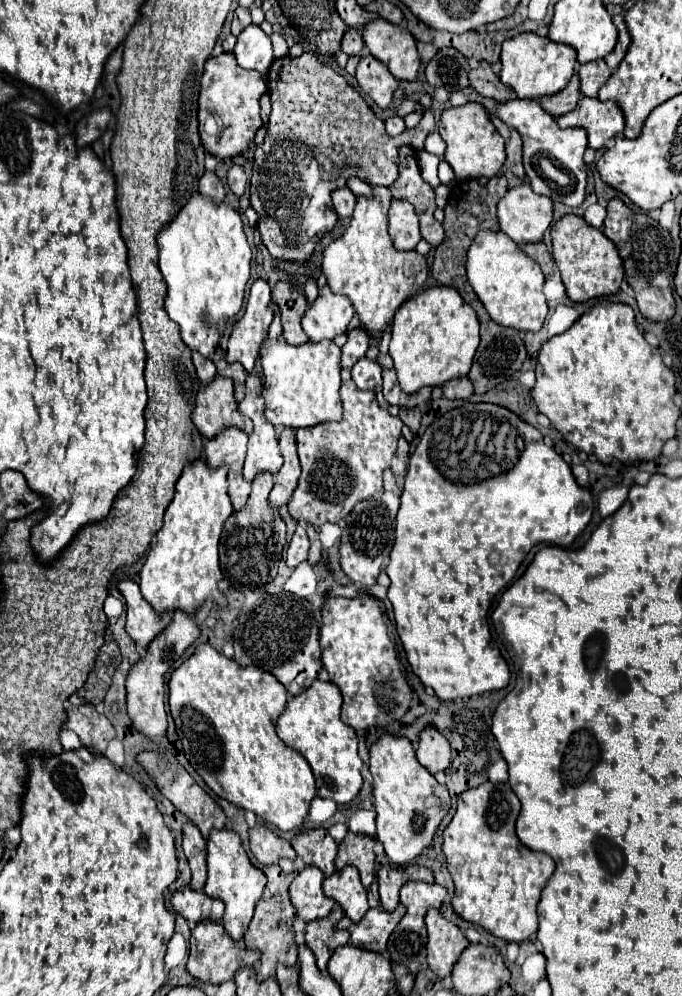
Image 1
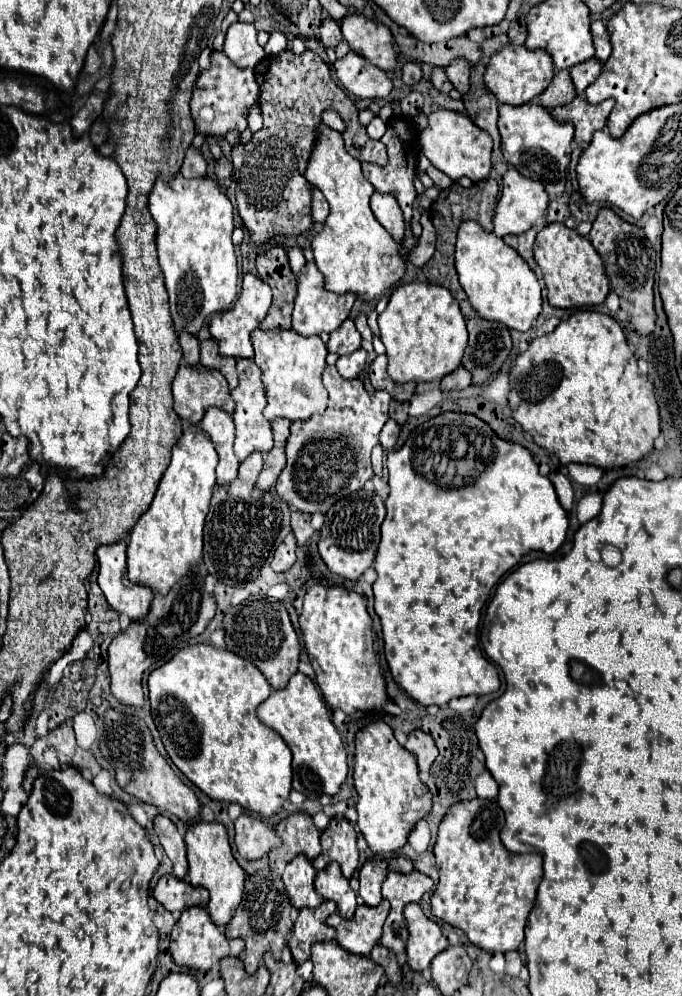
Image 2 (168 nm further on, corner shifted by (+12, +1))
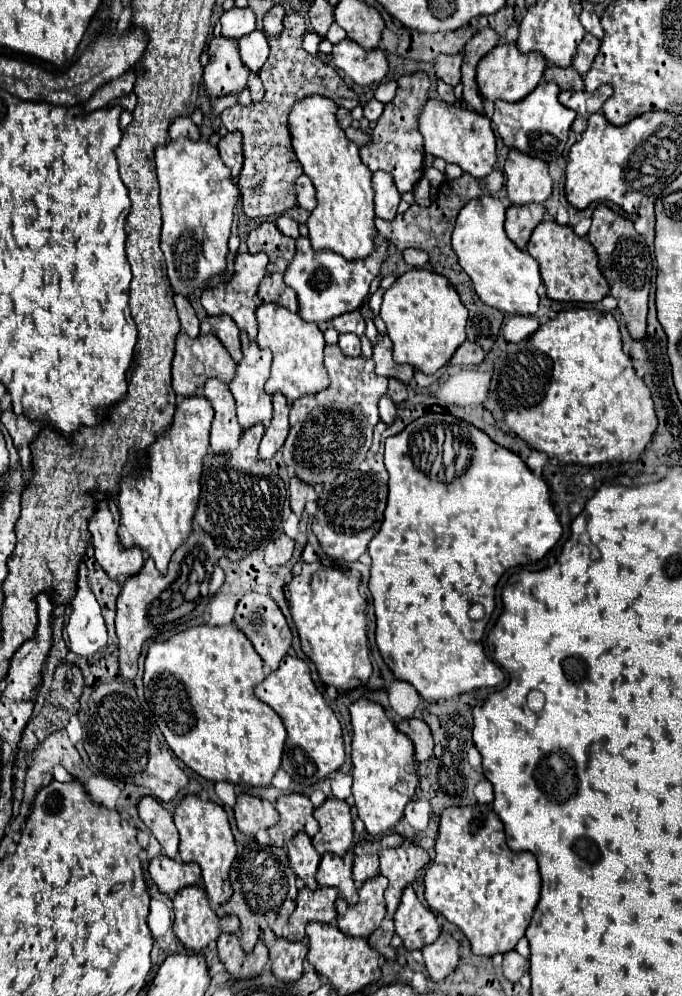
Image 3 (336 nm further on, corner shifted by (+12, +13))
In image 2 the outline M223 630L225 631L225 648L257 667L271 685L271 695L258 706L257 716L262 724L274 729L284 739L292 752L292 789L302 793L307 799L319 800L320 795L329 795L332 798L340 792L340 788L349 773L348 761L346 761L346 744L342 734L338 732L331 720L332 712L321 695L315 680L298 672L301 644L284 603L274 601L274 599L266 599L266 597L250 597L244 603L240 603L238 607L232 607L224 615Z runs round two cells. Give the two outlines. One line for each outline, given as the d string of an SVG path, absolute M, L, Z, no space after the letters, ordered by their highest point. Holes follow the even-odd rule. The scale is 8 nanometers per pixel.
M250 597L238 607L232 607L223 617L225 648L252 663L263 674L272 690L284 689L298 672L301 644L292 626L289 611L282 601L266 597Z
M296 672L284 689L272 690L268 699L257 709L258 720L274 729L292 752L292 789L307 799L319 800L320 795L331 798L340 792L348 775L346 744L331 720L332 712L315 680Z

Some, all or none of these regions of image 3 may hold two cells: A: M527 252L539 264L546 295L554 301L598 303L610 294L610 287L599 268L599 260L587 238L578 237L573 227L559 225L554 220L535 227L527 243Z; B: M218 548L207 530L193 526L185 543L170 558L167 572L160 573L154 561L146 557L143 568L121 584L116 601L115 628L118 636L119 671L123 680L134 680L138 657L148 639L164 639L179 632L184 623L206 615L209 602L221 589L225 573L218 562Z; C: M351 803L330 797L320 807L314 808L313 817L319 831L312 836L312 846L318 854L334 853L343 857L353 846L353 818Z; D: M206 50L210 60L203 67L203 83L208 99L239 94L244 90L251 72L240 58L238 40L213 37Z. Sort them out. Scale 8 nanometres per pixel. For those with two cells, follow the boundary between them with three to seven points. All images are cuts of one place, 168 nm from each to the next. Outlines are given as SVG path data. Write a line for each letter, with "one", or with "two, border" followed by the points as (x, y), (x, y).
A: one
B: one
C: one
D: one

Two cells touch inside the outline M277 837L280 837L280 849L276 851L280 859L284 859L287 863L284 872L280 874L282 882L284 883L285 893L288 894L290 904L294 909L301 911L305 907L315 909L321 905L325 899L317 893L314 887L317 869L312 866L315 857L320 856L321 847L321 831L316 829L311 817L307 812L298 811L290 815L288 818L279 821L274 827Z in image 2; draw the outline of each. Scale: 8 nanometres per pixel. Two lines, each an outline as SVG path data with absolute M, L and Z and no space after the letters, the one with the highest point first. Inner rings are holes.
M299 810L279 821L274 828L281 840L280 849L276 853L287 864L296 856L306 857L310 862L320 856L321 831L316 829L313 817L307 812Z
M296 856L286 865L280 874L284 883L285 893L288 894L290 904L301 911L305 907L315 909L325 899L317 893L314 887L317 869L312 862L303 856Z

